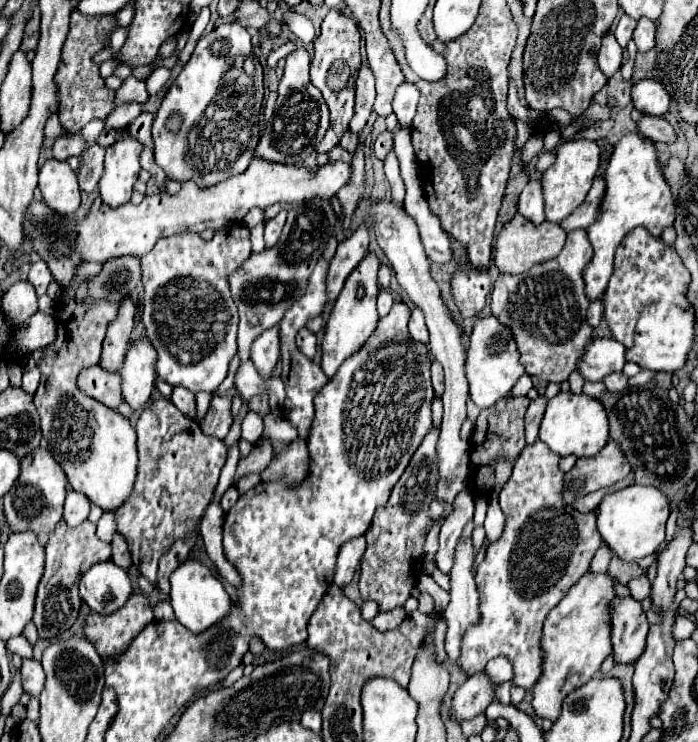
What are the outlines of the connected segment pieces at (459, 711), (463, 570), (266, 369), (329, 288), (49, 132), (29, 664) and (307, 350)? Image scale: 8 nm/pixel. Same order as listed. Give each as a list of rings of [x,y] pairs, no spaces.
[[[476,672],[472,674],[454,694],[452,700],[452,716],[460,722],[460,720],[470,720],[476,714],[484,712],[486,706],[496,700],[496,688],[492,686],[492,682],[488,682],[488,676],[484,672]]]
[[[464,540],[458,542],[456,552],[454,552],[454,566],[450,570],[450,604],[444,610],[444,618],[448,622],[448,632],[446,632],[446,652],[448,652],[448,662],[458,666],[458,658],[460,658],[460,646],[462,646],[462,636],[464,630],[468,630],[468,626],[474,626],[476,622],[480,622],[480,608],[478,608],[478,590],[476,590],[476,582],[474,582],[474,574],[470,572],[474,562],[474,552],[472,552],[472,540]]]
[[[274,326],[266,330],[260,338],[252,342],[252,362],[260,370],[260,374],[268,376],[280,358],[280,328]]]
[[[362,224],[358,226],[358,230],[344,240],[344,246],[338,246],[330,268],[328,268],[328,278],[326,278],[326,294],[328,294],[328,304],[332,304],[342,286],[344,280],[348,278],[348,274],[354,270],[354,266],[362,260],[362,254],[366,254],[368,250],[368,226]]]
[[[52,114],[52,116],[48,118],[46,126],[44,126],[44,136],[46,136],[46,138],[60,138],[60,136],[70,136],[70,134],[68,134],[68,132],[64,132],[64,130],[60,128],[58,116],[56,116],[56,114]]]
[[[34,658],[22,660],[22,686],[30,696],[40,696],[40,690],[44,686],[44,670],[38,660]]]
[[[302,328],[302,332],[298,332],[298,336],[296,336],[296,344],[298,344],[302,354],[306,354],[308,358],[314,358],[316,346],[318,346],[318,340],[316,340],[314,332],[310,332],[308,328]]]

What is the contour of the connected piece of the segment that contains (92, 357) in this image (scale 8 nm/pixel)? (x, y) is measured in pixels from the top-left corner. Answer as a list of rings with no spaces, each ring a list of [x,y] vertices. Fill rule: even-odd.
[[[80,260],[74,266],[74,276],[70,280],[70,284],[66,286],[64,294],[58,300],[56,306],[56,318],[60,318],[62,328],[58,330],[58,340],[52,342],[48,348],[42,348],[42,360],[38,362],[38,370],[44,376],[44,384],[38,386],[36,394],[34,394],[34,404],[36,410],[40,414],[42,420],[42,436],[50,446],[52,456],[58,460],[58,464],[64,468],[70,486],[76,492],[84,492],[92,504],[100,506],[102,510],[116,510],[132,492],[134,486],[134,478],[136,478],[136,432],[130,424],[128,418],[124,418],[122,414],[118,414],[116,410],[110,410],[108,406],[96,402],[94,398],[88,398],[78,386],[76,386],[76,378],[80,374],[80,370],[94,366],[100,362],[100,354],[102,354],[102,340],[106,334],[106,328],[112,320],[118,318],[118,310],[120,310],[120,302],[110,302],[110,300],[98,300],[98,302],[88,302],[88,286],[92,276],[88,276],[84,282],[80,282],[78,286],[74,284],[74,278],[78,274],[78,268],[84,264],[84,260]]]

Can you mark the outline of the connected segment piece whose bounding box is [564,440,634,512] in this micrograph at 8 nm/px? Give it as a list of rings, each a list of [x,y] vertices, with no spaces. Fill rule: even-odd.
[[[610,440],[596,456],[580,458],[576,462],[576,466],[566,474],[566,478],[564,478],[564,500],[568,504],[572,504],[580,512],[592,512],[592,510],[598,508],[600,500],[606,494],[610,494],[610,492],[614,492],[618,488],[626,488],[632,482],[634,482],[632,466],[628,466],[620,446],[616,446],[616,442]]]

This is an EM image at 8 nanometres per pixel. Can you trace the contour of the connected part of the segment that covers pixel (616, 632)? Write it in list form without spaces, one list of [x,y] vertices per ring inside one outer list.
[[[616,598],[612,608],[612,648],[618,664],[636,662],[644,652],[650,624],[642,602],[634,598]]]

